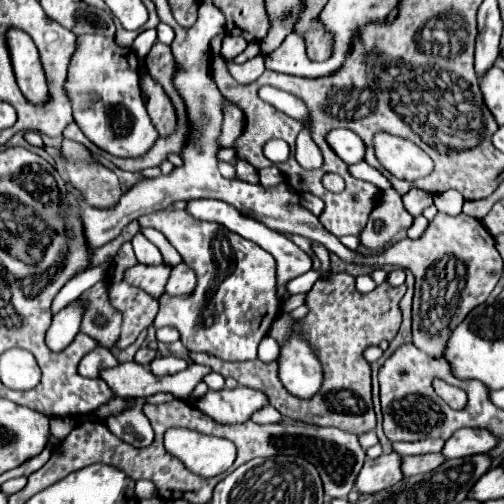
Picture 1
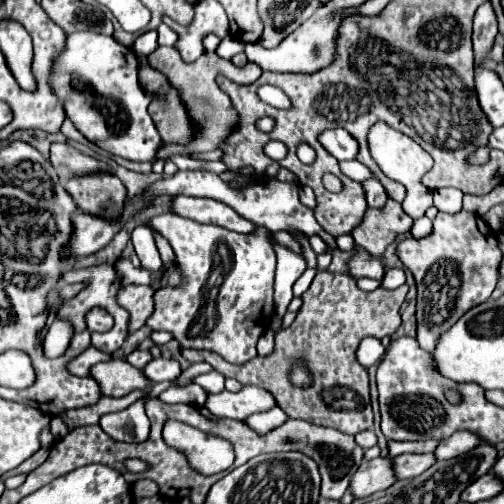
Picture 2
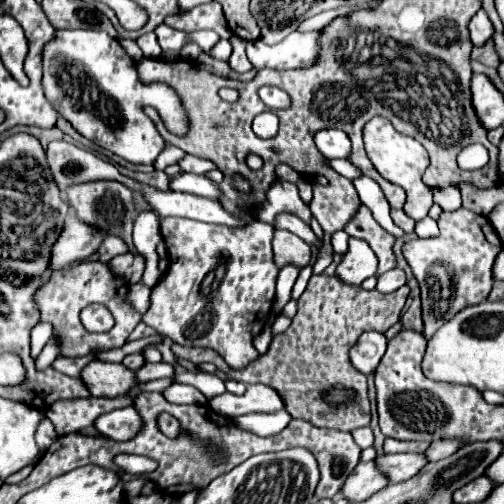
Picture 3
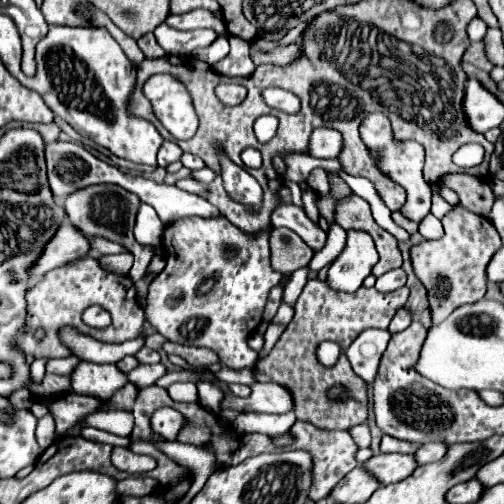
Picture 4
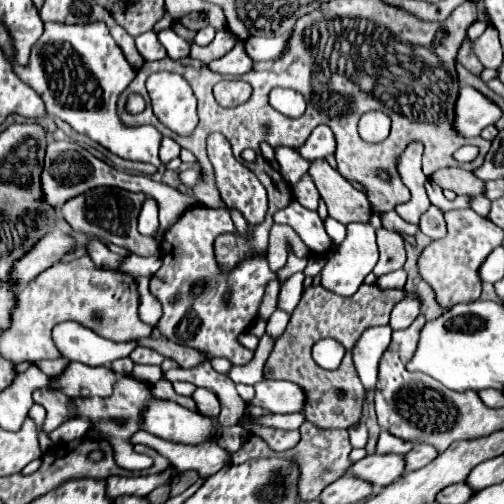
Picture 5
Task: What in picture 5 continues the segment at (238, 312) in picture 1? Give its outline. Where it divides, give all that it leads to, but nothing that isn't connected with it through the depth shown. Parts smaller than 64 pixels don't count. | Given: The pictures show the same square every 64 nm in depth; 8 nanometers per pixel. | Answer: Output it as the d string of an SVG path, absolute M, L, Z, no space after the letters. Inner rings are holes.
M200 206L192 212L186 212L162 238L162 268L156 276L150 278L150 292L162 304L162 316L156 324L160 334L176 344L192 346L210 356L230 358L234 366L248 364L254 358L254 352L244 348L238 342L238 336L246 332L258 318L260 302L270 280L286 280L298 270L306 268L306 260L288 260L282 272L272 272L266 258L254 257L240 262L232 272L220 272L220 266L214 256L214 240L220 234L236 232L228 210L224 208L206 208ZM224 294L230 294L224 302ZM228 308L228 312L222 312Z

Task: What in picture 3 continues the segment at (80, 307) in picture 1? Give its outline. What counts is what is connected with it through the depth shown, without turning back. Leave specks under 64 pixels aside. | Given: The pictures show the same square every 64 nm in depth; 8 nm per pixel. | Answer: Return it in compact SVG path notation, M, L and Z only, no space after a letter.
M52 336L48 340L48 344L44 346L44 350L40 352L40 356L36 358L36 364L40 364L40 368L46 368L48 364L52 364L56 358L60 356L60 340L56 336Z

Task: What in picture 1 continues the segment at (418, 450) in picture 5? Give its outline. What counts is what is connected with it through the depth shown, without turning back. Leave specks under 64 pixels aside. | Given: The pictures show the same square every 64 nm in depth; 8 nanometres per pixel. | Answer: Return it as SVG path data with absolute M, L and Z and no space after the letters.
M460 428L450 440L446 440L442 454L446 458L462 458L474 454L488 454L498 446L498 438L484 428Z

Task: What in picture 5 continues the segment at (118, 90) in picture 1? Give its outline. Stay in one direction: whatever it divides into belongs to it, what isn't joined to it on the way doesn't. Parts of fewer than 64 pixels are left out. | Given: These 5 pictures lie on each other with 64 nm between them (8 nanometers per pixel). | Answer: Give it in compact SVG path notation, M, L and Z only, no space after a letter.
M44 24L42 38L34 44L30 64L22 66L26 84L44 100L48 114L68 122L76 132L86 134L112 154L160 166L158 148L162 134L154 126L128 128L118 118L118 96L134 80L136 70L124 58L106 24Z

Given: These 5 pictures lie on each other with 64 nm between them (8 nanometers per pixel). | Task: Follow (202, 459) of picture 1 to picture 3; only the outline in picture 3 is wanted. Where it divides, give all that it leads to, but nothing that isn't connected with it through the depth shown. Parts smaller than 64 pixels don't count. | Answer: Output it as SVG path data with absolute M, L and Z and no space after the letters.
M168 414L160 416L160 420L158 420L158 426L160 426L162 434L164 434L166 438L170 439L178 438L178 436L180 436L180 432L182 432L182 428L180 428L180 422L178 422L174 416L168 416Z

